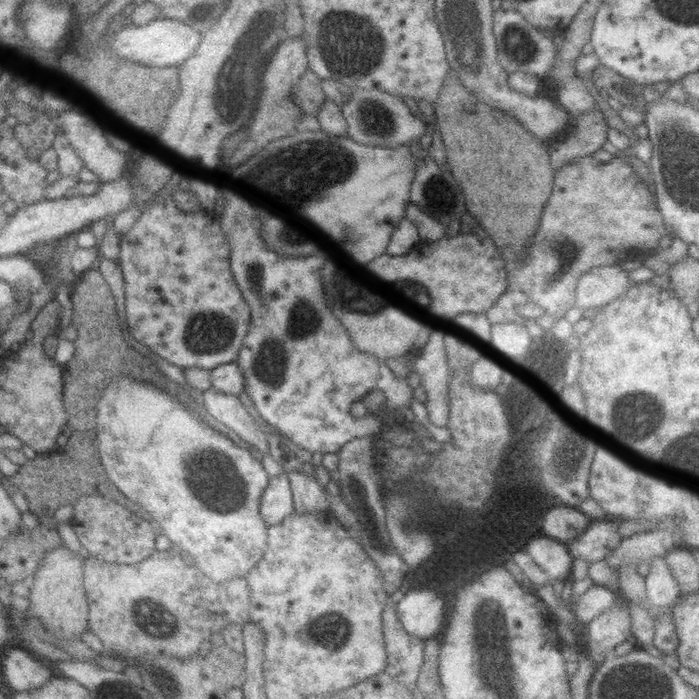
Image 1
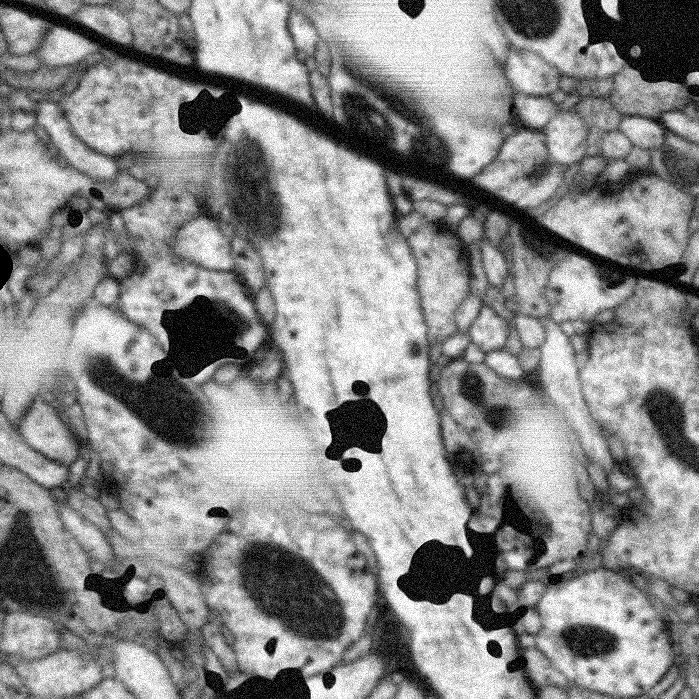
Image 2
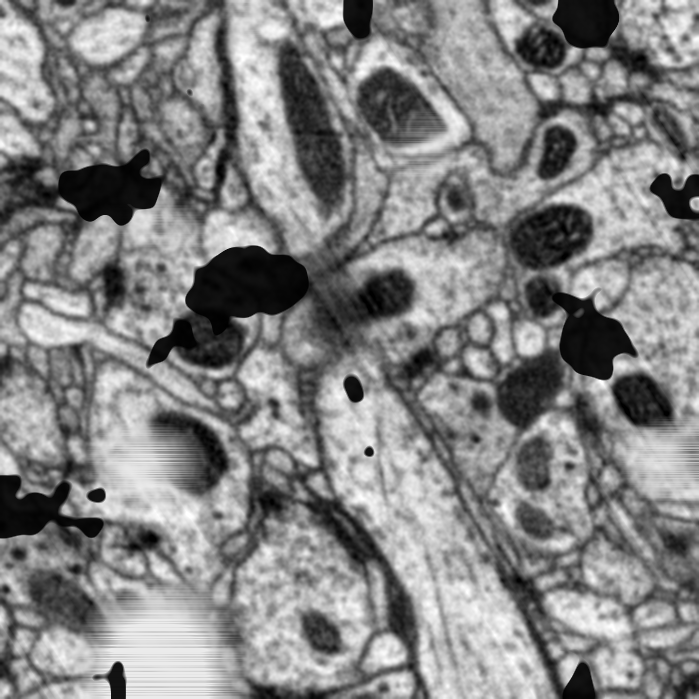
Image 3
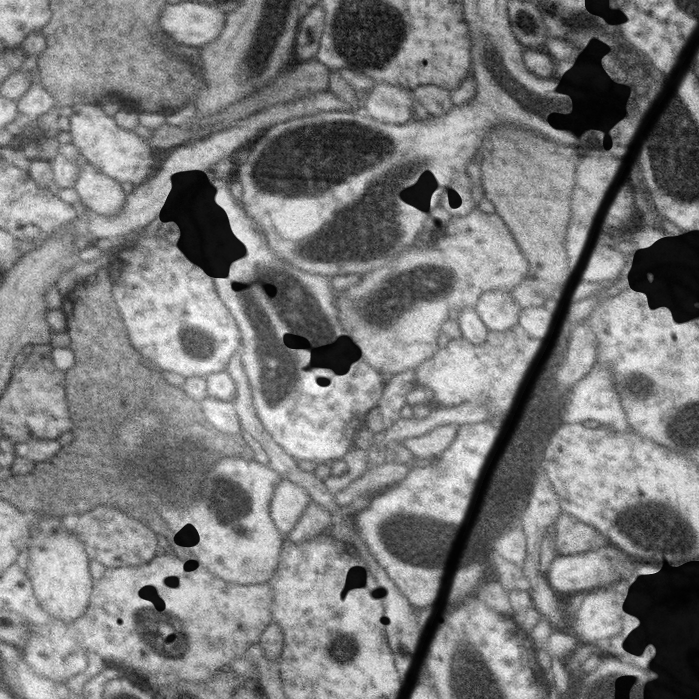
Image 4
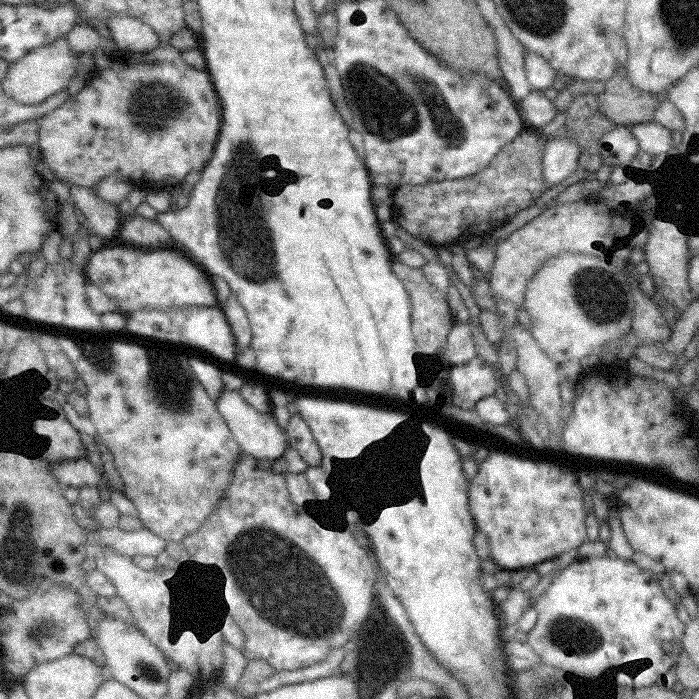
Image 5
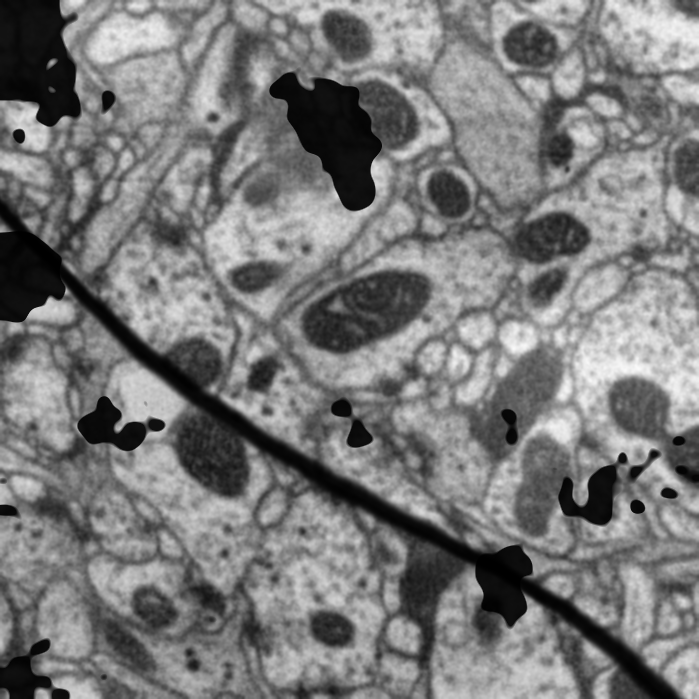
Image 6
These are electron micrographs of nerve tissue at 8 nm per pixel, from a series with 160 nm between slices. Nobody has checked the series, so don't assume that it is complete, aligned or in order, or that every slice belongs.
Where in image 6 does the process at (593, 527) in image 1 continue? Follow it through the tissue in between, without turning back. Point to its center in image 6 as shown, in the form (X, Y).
(559, 588)

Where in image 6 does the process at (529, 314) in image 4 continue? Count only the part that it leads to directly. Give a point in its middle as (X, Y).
(518, 337)

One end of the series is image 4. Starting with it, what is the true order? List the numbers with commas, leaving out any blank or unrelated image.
4, 1, 6, 3, 2, 5

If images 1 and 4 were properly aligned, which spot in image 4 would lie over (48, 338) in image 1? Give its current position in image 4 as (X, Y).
(46, 349)

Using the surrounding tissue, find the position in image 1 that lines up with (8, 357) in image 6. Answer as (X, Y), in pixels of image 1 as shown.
(3, 363)

